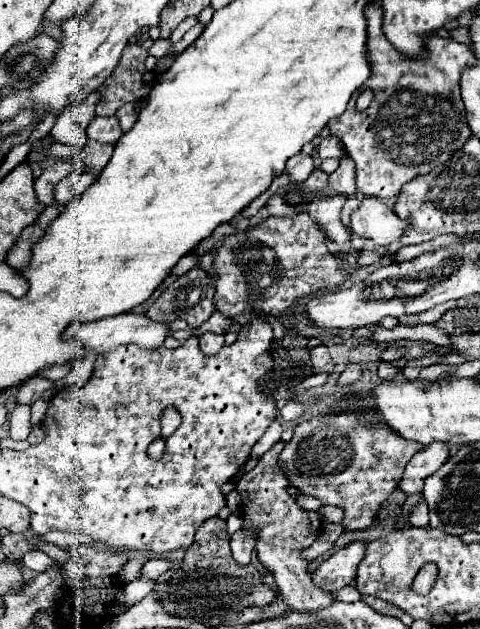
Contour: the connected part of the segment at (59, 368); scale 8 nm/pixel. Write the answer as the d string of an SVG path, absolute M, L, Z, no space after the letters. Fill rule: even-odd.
M68 363L68 367L67 364L65 364L65 367L64 365L54 365L51 368L47 368L44 371L39 372L38 375L42 377L46 377L56 382L64 378L64 376L66 376L67 373L69 373L69 371L70 371L70 364ZM67 368L68 368L68 372L67 372Z

